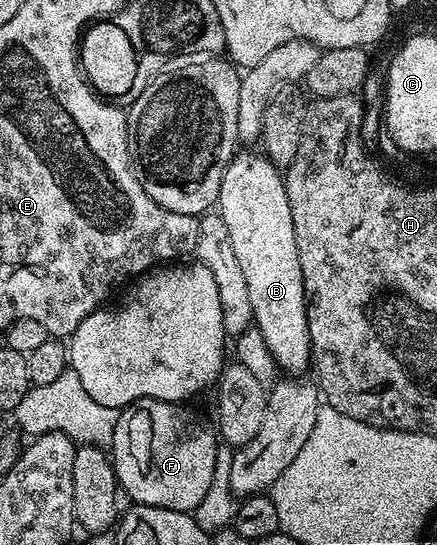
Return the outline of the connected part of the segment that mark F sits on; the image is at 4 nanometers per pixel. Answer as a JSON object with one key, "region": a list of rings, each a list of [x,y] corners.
{"region":[[[142,398],[140,402],[122,407],[109,453],[115,463],[115,477],[119,479],[122,493],[126,497],[128,494],[132,503],[193,512],[201,500],[205,500],[205,492],[216,485],[215,461],[219,458],[219,450],[215,447],[216,431],[206,430],[201,423],[186,418],[179,410],[182,409],[176,403],[156,398]]]}

